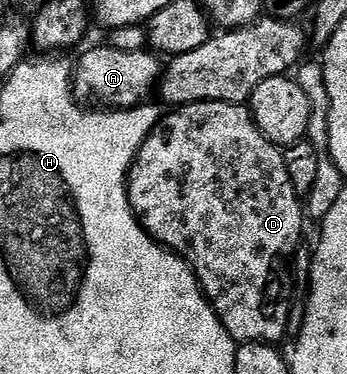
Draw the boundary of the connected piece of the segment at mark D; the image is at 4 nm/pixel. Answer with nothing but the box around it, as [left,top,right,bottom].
[128,101,306,344]

